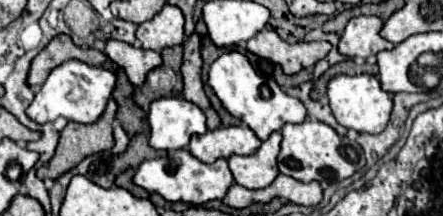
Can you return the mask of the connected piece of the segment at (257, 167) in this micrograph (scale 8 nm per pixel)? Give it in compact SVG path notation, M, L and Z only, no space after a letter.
M274 131L256 153L252 155L232 155L228 159L230 171L234 175L234 181L246 189L262 189L268 187L276 175L278 175L278 165L276 157L280 151L280 141L282 135L280 131Z

